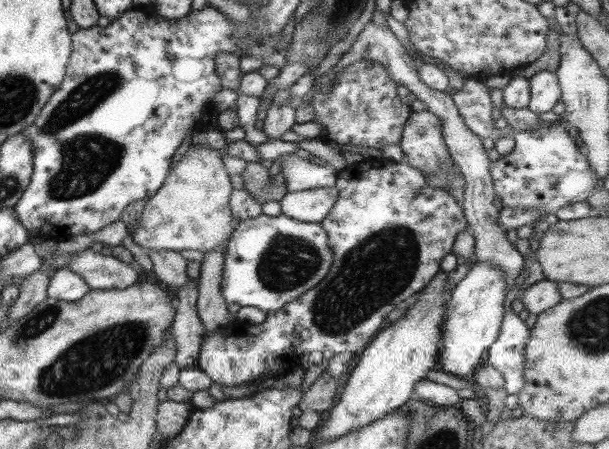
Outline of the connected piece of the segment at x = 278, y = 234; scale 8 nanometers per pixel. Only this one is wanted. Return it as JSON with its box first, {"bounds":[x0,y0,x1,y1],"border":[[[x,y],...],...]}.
{"bounds":[221,214,333,313],"border":[[[260,214],[234,222],[233,232],[223,252],[223,270],[221,270],[221,297],[225,304],[233,302],[241,306],[253,306],[264,313],[275,312],[313,288],[327,274],[333,260],[333,251],[327,245],[327,233],[319,223],[299,222],[287,218],[285,214],[265,216]]]}

